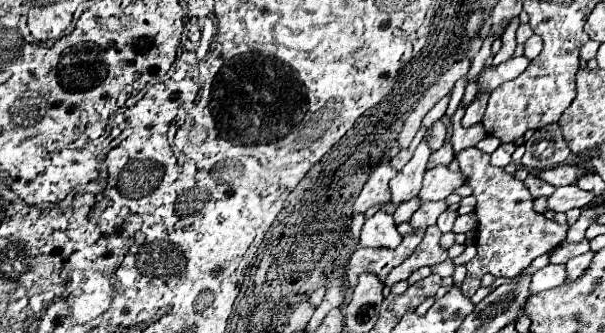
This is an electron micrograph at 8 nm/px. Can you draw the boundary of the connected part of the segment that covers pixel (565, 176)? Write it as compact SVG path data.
M555 166L555 168L547 168L547 170L539 170L537 176L553 186L567 186L567 184L573 184L577 176L581 176L583 170L577 168L577 166Z

